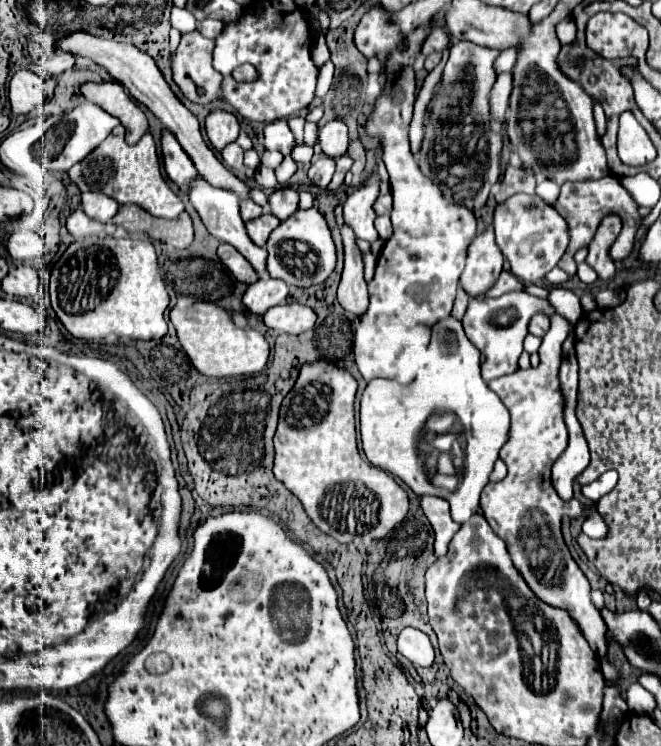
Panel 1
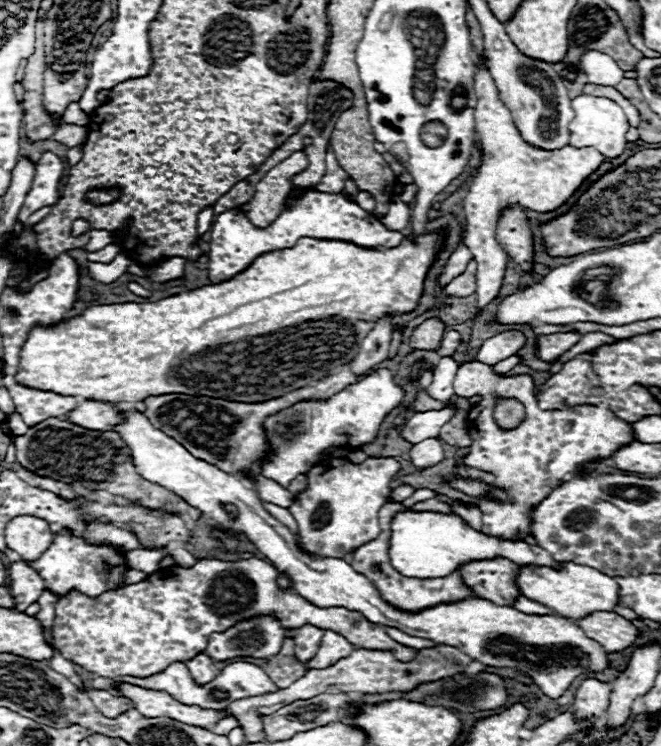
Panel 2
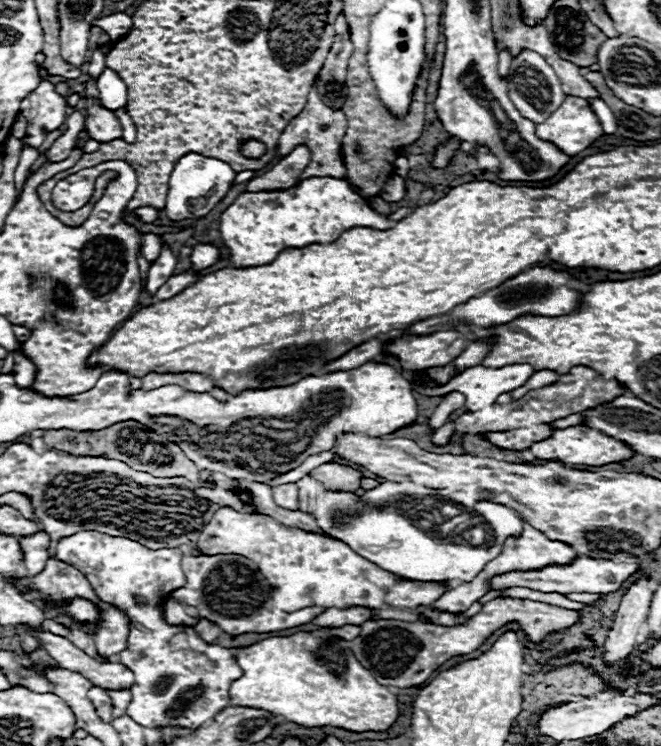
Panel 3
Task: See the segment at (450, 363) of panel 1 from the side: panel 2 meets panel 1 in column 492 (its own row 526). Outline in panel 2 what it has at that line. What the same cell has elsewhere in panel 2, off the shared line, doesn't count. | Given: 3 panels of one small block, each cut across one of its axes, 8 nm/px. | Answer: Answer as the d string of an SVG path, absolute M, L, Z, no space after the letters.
M400 512L392 520L392 538L390 538L390 564L408 578L442 578L456 570L456 566L470 560L488 560L488 558L508 558L518 566L552 566L558 568L558 562L542 548L530 546L522 540L502 542L490 538L482 532L472 530L456 514L434 514L434 512Z

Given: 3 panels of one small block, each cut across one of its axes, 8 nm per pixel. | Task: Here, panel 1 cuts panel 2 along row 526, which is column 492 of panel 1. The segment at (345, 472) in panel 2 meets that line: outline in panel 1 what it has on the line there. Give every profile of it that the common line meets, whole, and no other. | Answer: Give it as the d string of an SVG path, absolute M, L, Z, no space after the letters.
M508 292L500 298L472 298L462 320L468 340L482 352L482 378L486 382L512 374L518 370L518 358L522 354L522 340L528 334L528 322L536 312L554 314L554 308L536 296L526 292Z

